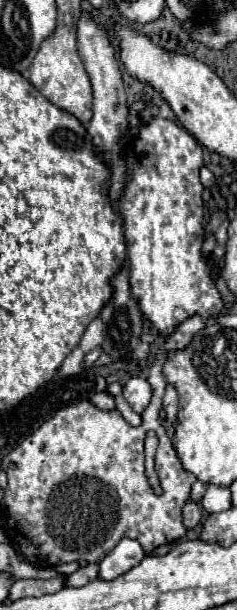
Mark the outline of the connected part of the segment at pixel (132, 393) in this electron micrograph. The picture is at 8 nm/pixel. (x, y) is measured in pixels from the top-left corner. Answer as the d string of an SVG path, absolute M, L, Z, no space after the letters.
M131 377L123 387L123 397L135 413L143 413L143 409L151 401L151 391L153 389L145 377Z

